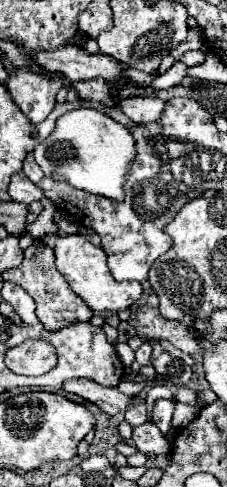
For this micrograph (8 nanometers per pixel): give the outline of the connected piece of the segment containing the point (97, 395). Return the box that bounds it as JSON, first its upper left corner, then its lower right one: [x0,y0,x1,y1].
[64,378,132,416]

